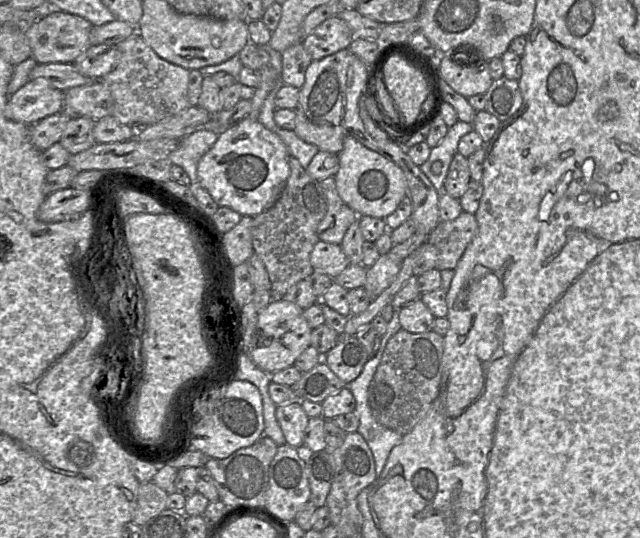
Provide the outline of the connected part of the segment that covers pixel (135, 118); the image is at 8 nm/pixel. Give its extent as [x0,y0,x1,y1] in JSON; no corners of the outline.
[102,32,190,128]

